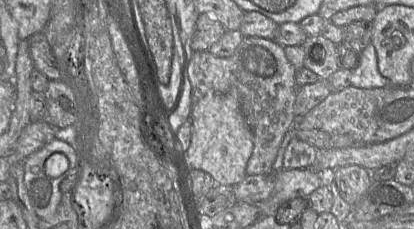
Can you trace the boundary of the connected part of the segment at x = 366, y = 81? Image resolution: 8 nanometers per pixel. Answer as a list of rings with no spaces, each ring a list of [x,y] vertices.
[[[372,42],[359,54],[358,65],[351,73],[351,85],[364,89],[390,86],[390,82],[379,73],[377,54]]]

